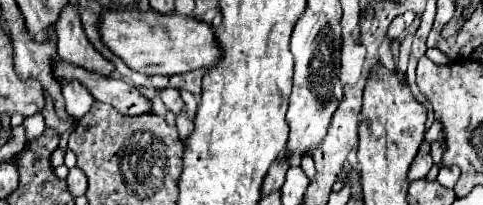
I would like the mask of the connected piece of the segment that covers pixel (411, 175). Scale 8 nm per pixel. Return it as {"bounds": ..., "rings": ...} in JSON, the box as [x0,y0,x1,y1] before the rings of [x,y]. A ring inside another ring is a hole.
{"bounds":[408,142,432,180],"rings":[[[422,142],[420,150],[418,150],[418,156],[416,160],[412,162],[410,166],[410,172],[408,172],[408,180],[418,180],[418,178],[424,178],[432,168],[432,156],[430,156],[430,142]]]}

